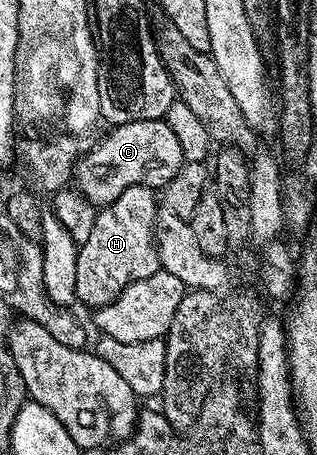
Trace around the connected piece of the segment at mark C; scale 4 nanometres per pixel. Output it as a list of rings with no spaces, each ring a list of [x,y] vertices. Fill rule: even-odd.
[[[166,119],[129,122],[110,131],[96,148],[88,147],[80,155],[74,170],[74,187],[94,206],[112,204],[129,186],[144,184],[146,188],[161,190],[185,163],[181,142],[177,142]]]

